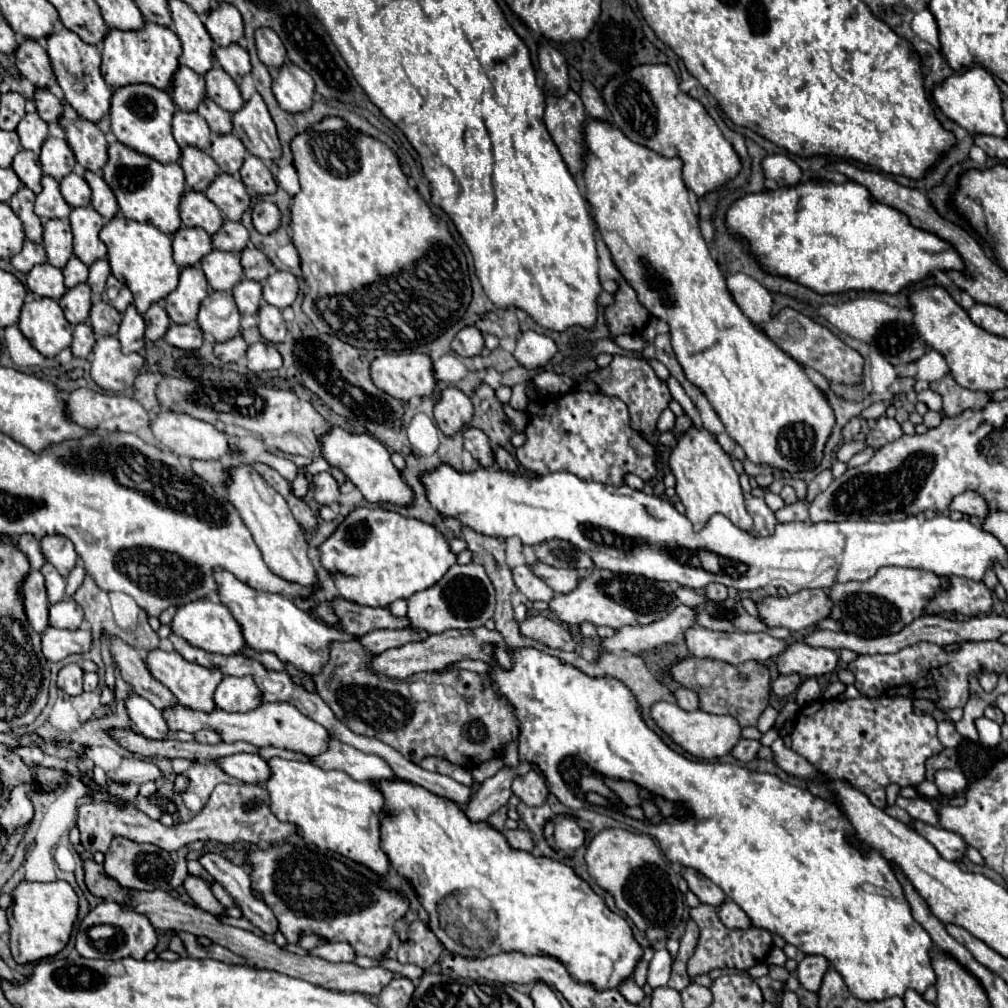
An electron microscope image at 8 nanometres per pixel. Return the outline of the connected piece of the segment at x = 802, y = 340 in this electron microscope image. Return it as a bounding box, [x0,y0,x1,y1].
[762,308,862,384]

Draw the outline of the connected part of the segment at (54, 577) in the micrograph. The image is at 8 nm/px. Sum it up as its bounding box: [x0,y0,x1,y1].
[42,564,64,604]

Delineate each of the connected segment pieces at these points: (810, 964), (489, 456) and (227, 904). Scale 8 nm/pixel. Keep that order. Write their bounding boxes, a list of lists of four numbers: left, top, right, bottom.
[[796,956,830,992],[462,428,494,466],[208,882,238,908]]

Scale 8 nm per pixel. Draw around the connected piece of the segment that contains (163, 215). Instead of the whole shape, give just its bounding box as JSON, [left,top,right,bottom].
[102,142,184,234]

